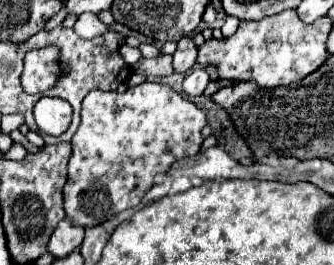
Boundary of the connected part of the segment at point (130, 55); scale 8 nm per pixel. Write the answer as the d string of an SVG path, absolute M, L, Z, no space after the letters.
M125 43L121 45L119 52L122 55L124 61L131 66L142 59L141 52L138 48L129 47Z

